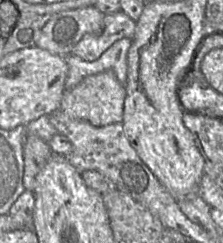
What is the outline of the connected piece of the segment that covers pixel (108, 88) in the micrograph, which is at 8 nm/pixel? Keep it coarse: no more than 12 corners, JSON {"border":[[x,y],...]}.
{"border":[[115,73],[65,90],[60,109],[96,127],[122,122],[125,87]]}

